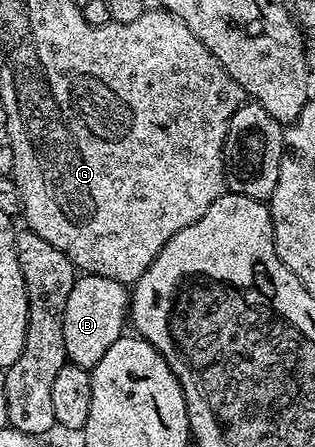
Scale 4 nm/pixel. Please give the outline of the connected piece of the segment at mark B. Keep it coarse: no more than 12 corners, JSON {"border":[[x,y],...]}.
{"border":[[76,277],[65,300],[67,361],[88,368],[124,337],[129,290]]}

